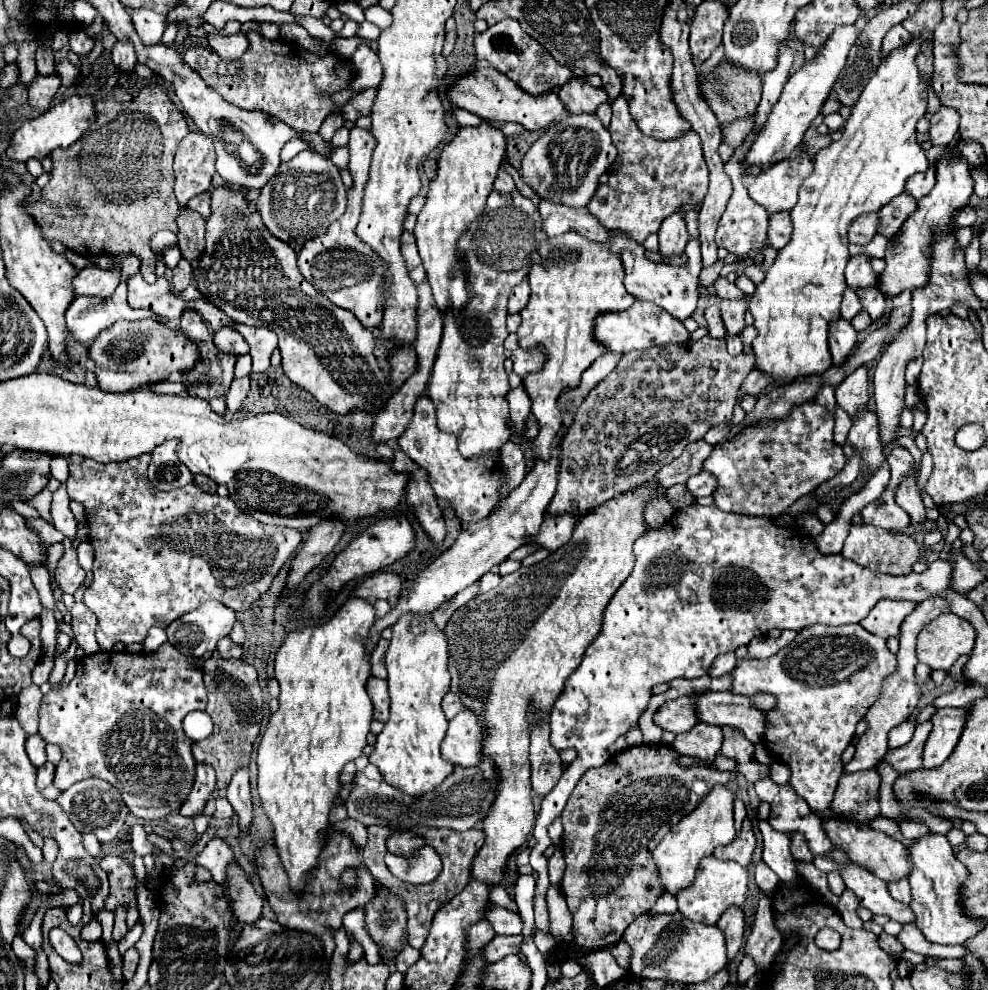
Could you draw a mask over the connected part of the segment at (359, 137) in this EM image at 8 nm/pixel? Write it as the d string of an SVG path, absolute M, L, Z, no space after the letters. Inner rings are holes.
M359 127L351 129L349 173L353 177L353 185L347 189L347 197L349 197L347 213L341 219L333 221L333 225L329 225L325 235L307 241L297 255L297 265L299 265L301 275L307 281L311 281L315 285L315 289L319 293L323 293L331 303L351 311L361 321L361 325L365 325L369 329L377 329L377 325L381 325L381 317L383 317L383 309L377 309L377 299L383 299L381 285L385 281L385 263L381 261L381 257L377 257L377 253L373 253L373 249L369 249L369 245L359 241L355 229L357 229L357 221L361 215L363 189L365 189L365 181L367 181L369 155L371 155L373 147L375 147L375 141L373 141L371 131L365 131Z

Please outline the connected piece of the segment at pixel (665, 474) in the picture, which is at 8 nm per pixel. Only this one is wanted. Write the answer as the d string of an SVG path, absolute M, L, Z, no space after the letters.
M705 439L701 441L693 441L693 445L685 447L685 453L681 453L681 457L677 457L675 461L671 461L669 465L661 467L655 475L657 483L667 489L675 483L685 483L689 477L697 475L703 467L703 461L709 457L713 445L709 445Z

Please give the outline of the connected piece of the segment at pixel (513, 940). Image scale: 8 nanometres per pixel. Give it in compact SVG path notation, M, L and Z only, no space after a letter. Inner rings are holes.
M497 935L493 937L493 941L489 941L489 945L485 947L485 961L493 963L493 961L501 961L505 955L509 953L517 953L519 945L521 945L521 935Z

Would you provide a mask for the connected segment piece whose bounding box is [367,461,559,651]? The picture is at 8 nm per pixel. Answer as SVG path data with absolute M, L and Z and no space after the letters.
M535 461L531 471L525 475L523 483L517 489L513 489L503 499L503 503L497 509L493 509L493 513L487 519L477 521L477 523L469 523L467 529L457 537L453 547L449 547L431 565L427 565L419 573L419 577L411 583L411 587L407 587L401 593L401 599L391 609L391 613L385 615L383 619L375 621L375 625L371 629L371 635L367 639L369 641L367 649L373 651L373 647L379 641L379 631L385 629L385 627L395 625L395 621L403 613L409 613L409 611L411 613L433 613L437 607L441 607L453 595L463 591L467 585L479 581L487 571L501 565L517 547L525 545L525 541L529 537L533 537L533 533L537 533L537 529L541 527L545 507L549 505L549 501L555 495L557 467L559 467L557 461Z

